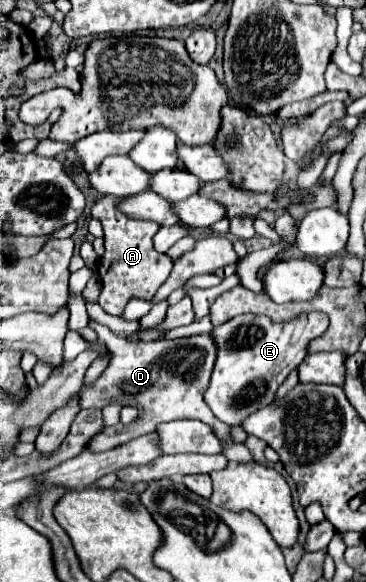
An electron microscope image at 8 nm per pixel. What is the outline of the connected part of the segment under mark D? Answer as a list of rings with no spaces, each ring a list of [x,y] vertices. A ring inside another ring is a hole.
[[[90,320],[90,328],[98,332],[98,340],[112,350],[112,364],[102,372],[92,388],[80,392],[82,408],[104,408],[108,404],[134,406],[138,408],[138,418],[128,426],[110,426],[98,432],[86,446],[90,452],[104,452],[126,444],[132,438],[154,432],[158,424],[178,420],[178,418],[198,418],[216,428],[216,434],[224,442],[224,454],[232,462],[254,462],[254,456],[244,444],[234,444],[228,436],[228,426],[216,420],[204,402],[204,392],[208,390],[210,376],[216,364],[216,342],[212,334],[176,338],[176,340],[156,340],[156,342],[130,342],[112,334],[106,326]]]

